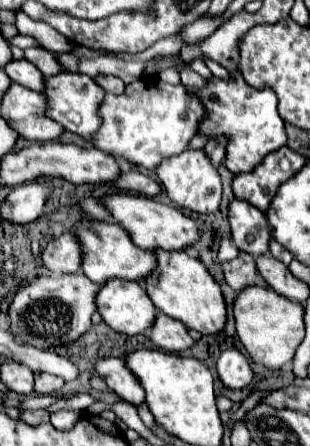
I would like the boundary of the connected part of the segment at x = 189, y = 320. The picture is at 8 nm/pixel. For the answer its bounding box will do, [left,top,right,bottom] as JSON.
[145,250,227,334]

